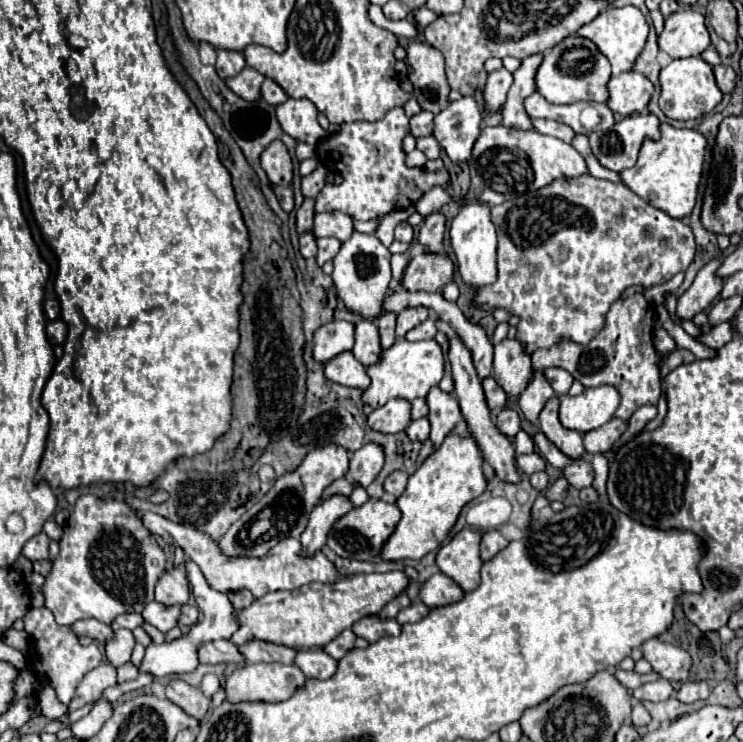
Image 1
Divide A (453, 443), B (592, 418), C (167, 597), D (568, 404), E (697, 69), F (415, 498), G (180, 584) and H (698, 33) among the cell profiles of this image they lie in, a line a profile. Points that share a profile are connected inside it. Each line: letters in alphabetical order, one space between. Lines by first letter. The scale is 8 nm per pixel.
A F
B D
C G
E
H

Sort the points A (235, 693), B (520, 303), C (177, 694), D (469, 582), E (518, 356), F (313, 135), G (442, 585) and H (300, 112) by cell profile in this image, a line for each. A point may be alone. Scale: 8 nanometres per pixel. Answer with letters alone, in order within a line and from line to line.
A
B
C
D
E
F H
G

